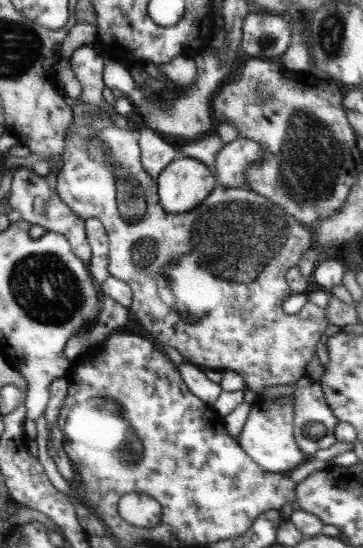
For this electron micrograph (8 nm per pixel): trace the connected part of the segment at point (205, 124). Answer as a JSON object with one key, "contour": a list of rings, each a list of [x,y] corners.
{"contour":[[[205,48],[199,52],[193,52],[191,55],[196,65],[195,81],[187,86],[185,92],[179,98],[173,101],[160,101],[156,103],[154,99],[147,97],[139,86],[133,83],[133,77],[129,74],[129,70],[125,68],[124,62],[105,55],[104,70],[102,71],[102,80],[105,87],[109,89],[117,89],[131,103],[131,106],[140,110],[144,127],[155,131],[157,134],[173,139],[179,137],[185,141],[195,141],[207,135],[211,129],[212,111],[209,103],[209,97],[217,91],[219,83],[223,81],[223,77],[229,72],[229,65],[220,64],[214,56],[213,50]]]}

